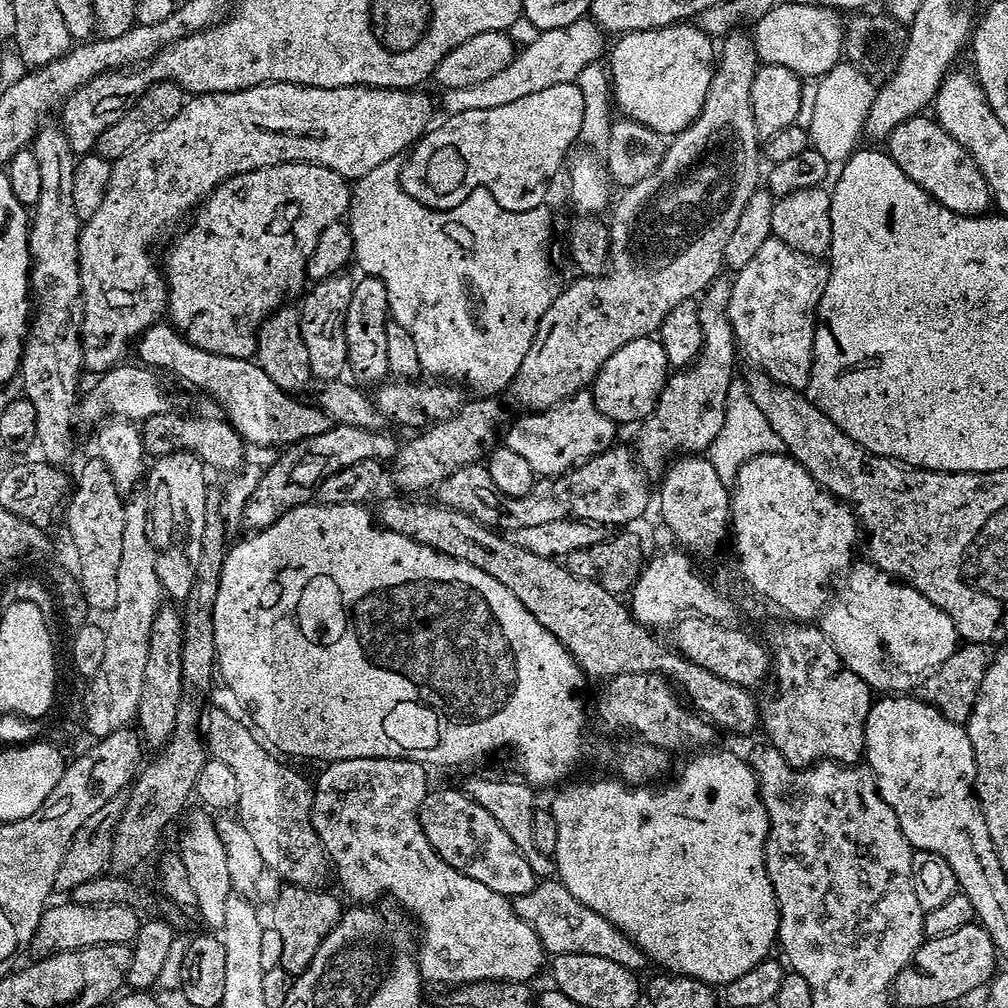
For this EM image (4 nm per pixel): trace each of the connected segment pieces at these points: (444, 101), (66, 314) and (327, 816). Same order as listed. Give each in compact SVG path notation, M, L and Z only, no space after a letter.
M588 18L580 19L562 29L546 29L534 36L536 37L525 48L519 49L510 66L506 70L500 70L498 74L494 74L494 78L486 78L486 82L474 82L474 86L443 89L439 93L440 100L438 96L439 111L441 108L444 111L443 115L450 117L454 114L462 114L466 110L494 110L494 106L506 106L506 102L518 102L518 98L526 98L526 94L538 94L538 90L547 90L549 86L571 84L578 80L586 66L597 63L606 52L606 44L604 48L605 33Z
M45 123L36 129L32 137L31 149L38 158L42 173L42 190L38 202L31 209L28 225L28 259L30 261L30 296L34 301L34 311L30 316L30 327L24 338L24 352L20 355L18 380L24 383L23 395L34 406L36 419L36 444L39 455L49 464L63 465L63 460L72 452L72 416L78 412L80 372L84 368L84 350L80 339L80 327L84 321L84 299L80 293L80 255L78 238L82 221L74 210L74 170L78 154L70 146L63 127Z
M350 758L349 760L334 760L327 765L328 768L317 780L314 780L314 791L312 794L312 825L318 834L318 838L324 847L324 853L328 856L331 867L334 869L334 876L340 879L340 884L344 887L345 897L353 896L356 902L372 902L375 896L380 896L383 892L389 892L397 900L399 907L405 913L414 915L420 919L421 932L418 932L418 963L421 977L432 984L444 984L440 986L455 986L458 984L469 984L470 982L482 982L483 980L523 980L531 981L531 976L536 976L540 972L540 967L545 967L546 953L538 934L518 914L512 909L512 900L509 897L498 894L498 890L490 890L483 882L477 882L474 878L466 878L454 866L450 866L430 846L430 838L420 825L420 807L422 802L428 797L430 785L425 765L416 760L395 760L394 758Z

